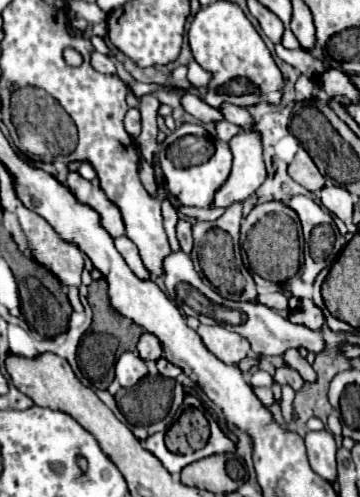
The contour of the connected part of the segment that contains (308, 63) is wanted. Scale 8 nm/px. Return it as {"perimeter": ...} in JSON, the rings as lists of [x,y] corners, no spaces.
{"perimeter":[[[275,44],[275,52],[283,62],[295,66],[301,74],[305,74],[305,76],[309,76],[309,78],[315,78],[317,74],[321,74],[321,72],[327,68],[319,58],[315,58],[313,54],[309,54],[309,52],[303,50],[303,48],[287,50],[287,48],[283,48],[281,44]]]}

